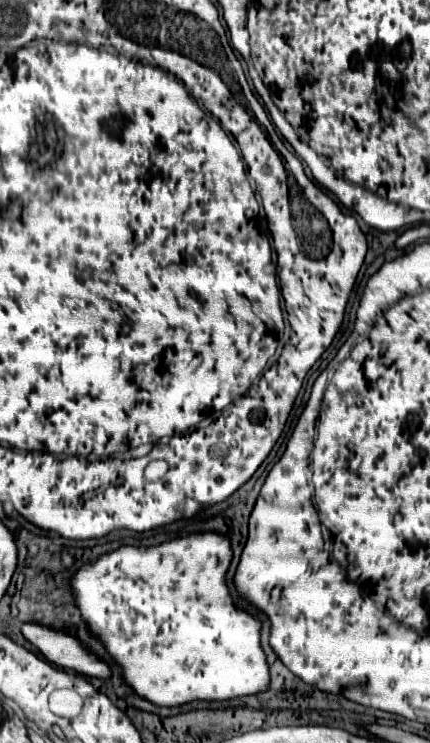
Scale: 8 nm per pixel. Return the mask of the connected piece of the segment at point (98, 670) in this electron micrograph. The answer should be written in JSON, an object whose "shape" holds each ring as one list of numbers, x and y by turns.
{"shape":[[21,624,21,632,31,644,35,644,43,652,43,656,49,662,65,670,75,670,79,674,97,676,103,680,107,680,111,674,105,662,89,654,77,638,65,632,59,632,59,630,41,626,41,624]]}

